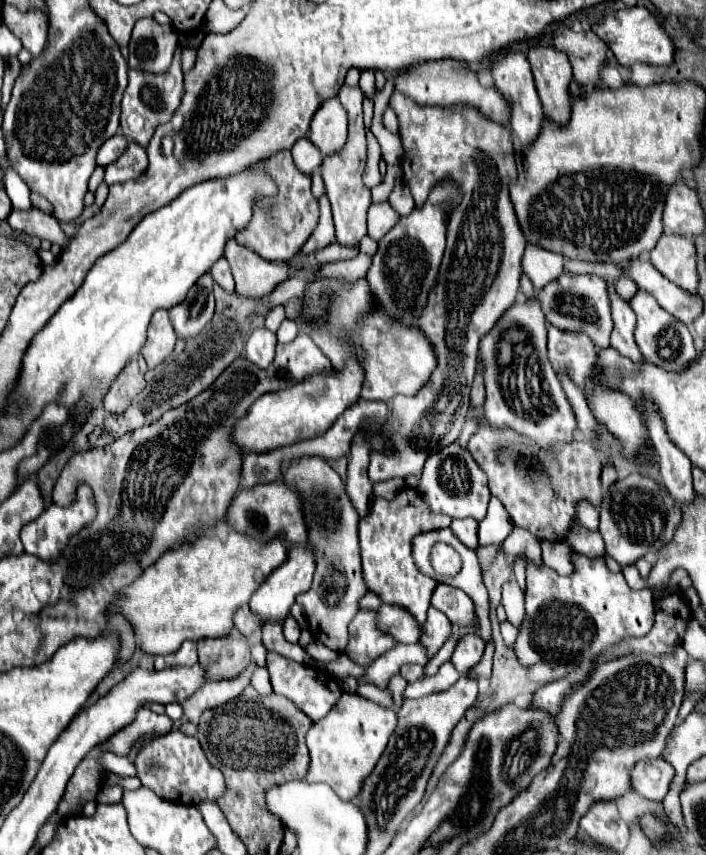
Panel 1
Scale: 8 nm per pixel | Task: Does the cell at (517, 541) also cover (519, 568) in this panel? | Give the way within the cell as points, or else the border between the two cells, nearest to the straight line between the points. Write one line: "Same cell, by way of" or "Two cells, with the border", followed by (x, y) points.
Two cells, with the border (513, 571), (514, 563), (516, 562), (516, 560), (518, 560), (518, 556), (526, 556), (526, 562), (528, 564)

